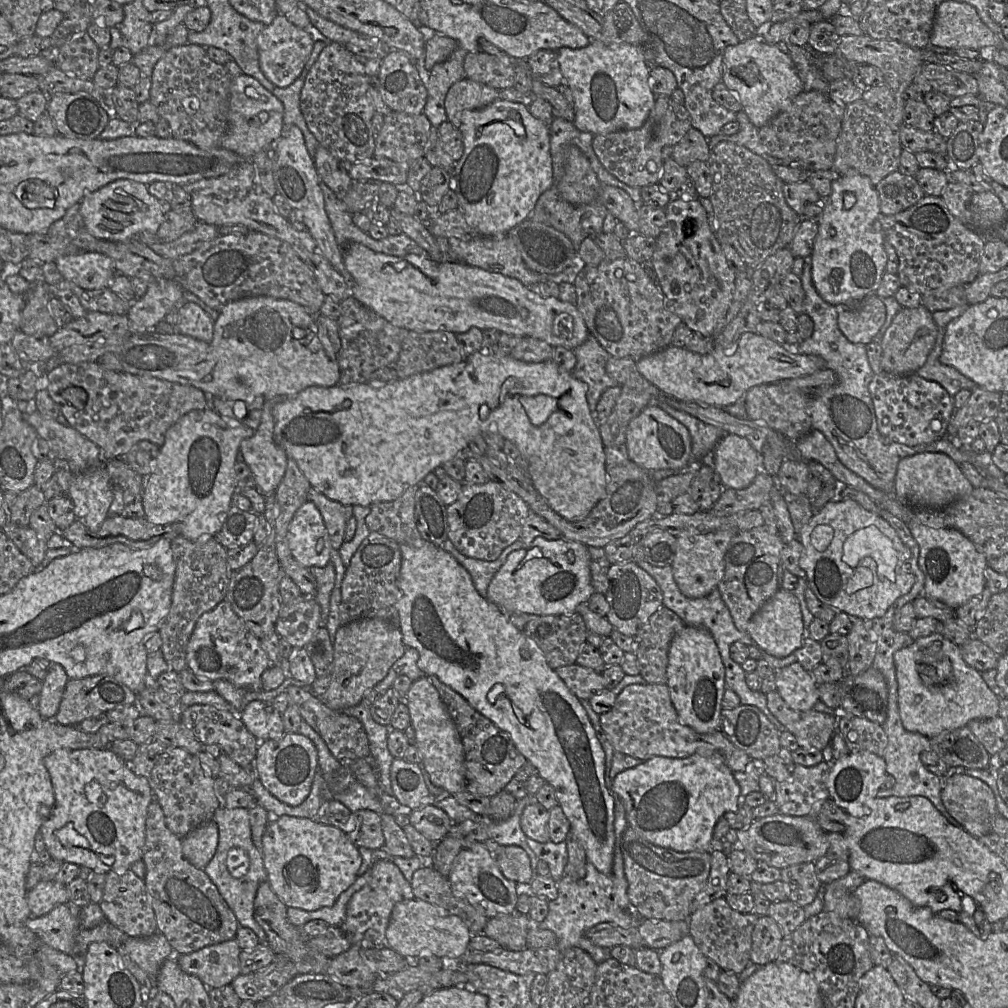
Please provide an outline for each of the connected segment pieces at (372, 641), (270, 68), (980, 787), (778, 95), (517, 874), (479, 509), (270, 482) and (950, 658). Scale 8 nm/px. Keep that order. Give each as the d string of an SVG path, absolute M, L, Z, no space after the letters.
M380 618L358 619L341 626L335 634L333 647L330 686L319 697L328 708L336 711L362 702L365 693L386 677L406 649L400 629Z
M282 14L264 27L257 39L259 65L263 74L280 88L290 86L303 71L314 46L314 40L303 28L292 24Z
M967 774L944 778L941 800L951 817L977 839L992 832L998 814L995 796L982 780Z
M757 36L726 47L721 82L738 97L743 111L759 129L785 110L804 91L791 57L778 45L768 44Z
M510 845L505 847L493 846L493 849L497 865L507 879L517 884L529 883L533 879L530 858L523 848Z
M491 480L484 484L462 483L458 499L446 509L449 540L462 554L485 561L497 559L507 546L520 539L523 523L531 513L523 499Z
M272 400L265 402L261 422L253 436L241 441L239 451L250 468L255 487L264 495L273 494L285 474L287 455L274 437Z
M939 633L919 638L894 655L898 685L898 708L903 727L928 738L966 726L972 720L990 719L999 714L999 699L989 689L981 673L970 667L961 655L960 646Z

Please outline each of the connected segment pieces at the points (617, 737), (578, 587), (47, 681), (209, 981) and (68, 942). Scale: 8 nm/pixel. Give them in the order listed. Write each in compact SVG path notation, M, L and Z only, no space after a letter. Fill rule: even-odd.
M630 684L617 694L611 710L599 715L600 724L615 751L641 760L655 756L686 758L693 754L717 755L732 772L745 771L754 766L754 760L743 750L737 748L720 731L701 734L684 725L672 704L669 688L666 684Z
M536 537L525 548L515 550L508 555L503 565L491 579L486 598L506 613L561 615L576 612L578 605L586 603L594 592L591 584L588 546L561 537L558 539Z
M51 663L36 701L37 709L43 718L54 719L68 681L65 669Z
M232 939L177 955L177 963L186 974L197 977L207 988L230 985L239 975L241 949Z
M72 902L61 904L42 916L31 916L26 926L48 946L74 955L76 936L82 929L79 915L82 907Z

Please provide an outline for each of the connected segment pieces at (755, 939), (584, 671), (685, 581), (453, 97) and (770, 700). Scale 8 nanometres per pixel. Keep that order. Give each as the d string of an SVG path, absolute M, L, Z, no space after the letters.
M760 916L752 932L751 963L760 967L775 961L783 938L781 928L770 916Z
M577 663L558 667L554 671L579 700L588 701L593 695L606 689L601 671Z
M720 530L705 533L681 533L677 536L677 546L672 562L675 582L683 595L701 598L709 595L723 578L725 554L731 539L739 532Z
M468 78L457 81L448 90L444 102L448 120L459 128L465 110L480 109L500 99L499 90Z
M775 690L766 694L767 707L772 715L792 733L802 748L822 751L837 732L837 717L818 712L793 710Z

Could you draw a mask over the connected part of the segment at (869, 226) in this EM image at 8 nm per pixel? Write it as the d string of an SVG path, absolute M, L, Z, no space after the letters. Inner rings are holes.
M861 174L841 175L832 182L832 192L822 200L823 215L812 251L812 280L824 301L835 306L852 306L865 296L876 293L886 272L887 254L884 247L883 229L879 222L880 202L875 185Z

